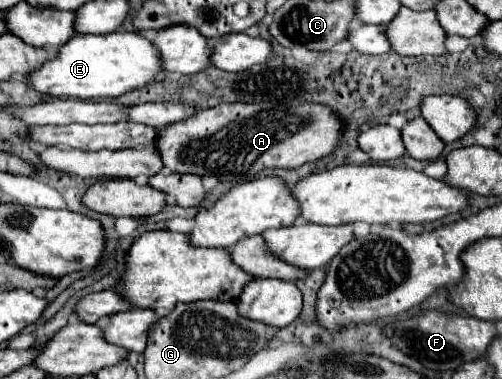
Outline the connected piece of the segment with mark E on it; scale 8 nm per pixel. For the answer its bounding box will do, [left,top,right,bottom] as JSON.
[29,31,163,99]

